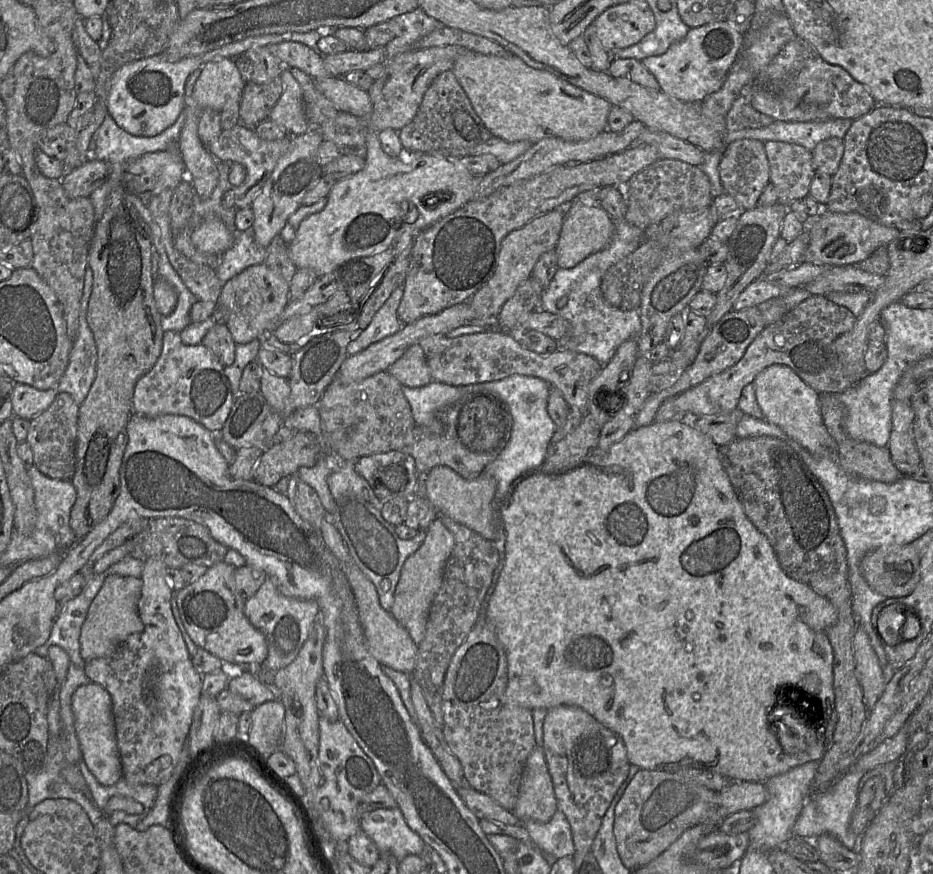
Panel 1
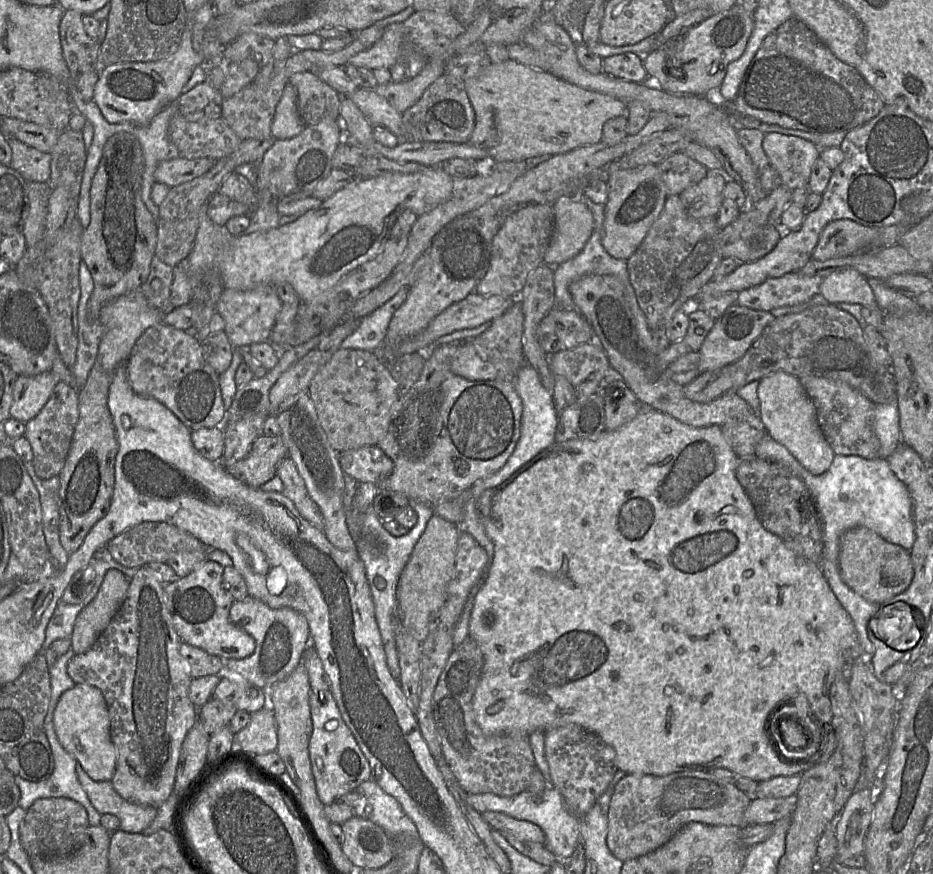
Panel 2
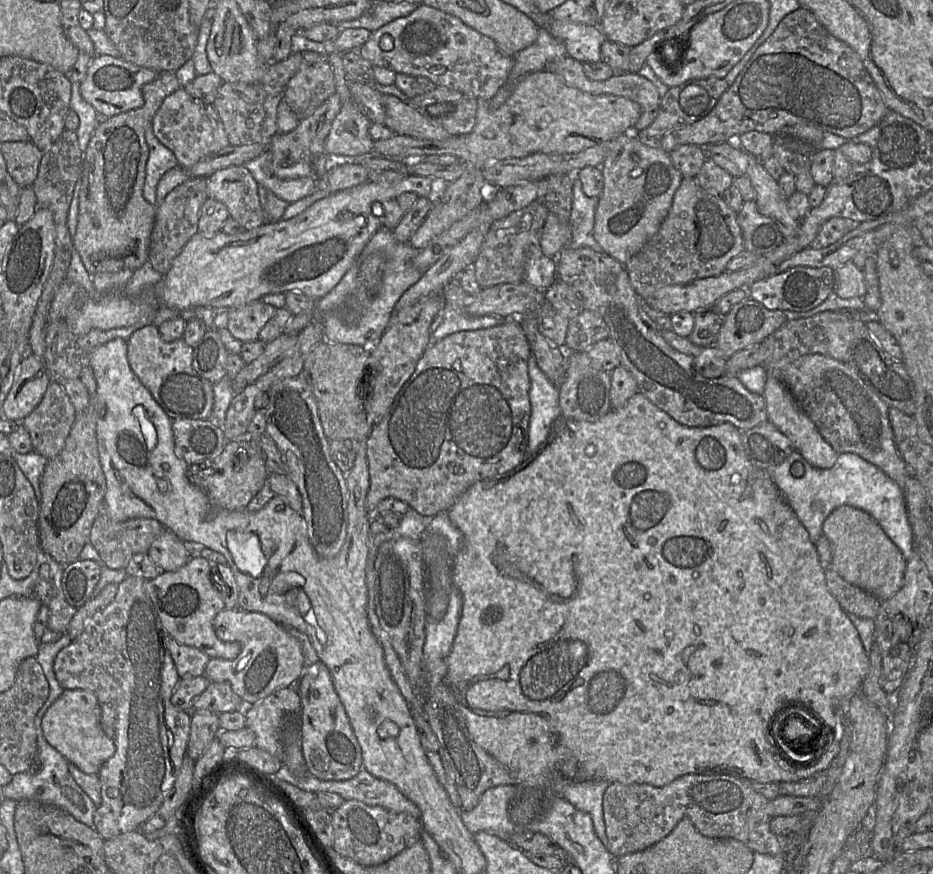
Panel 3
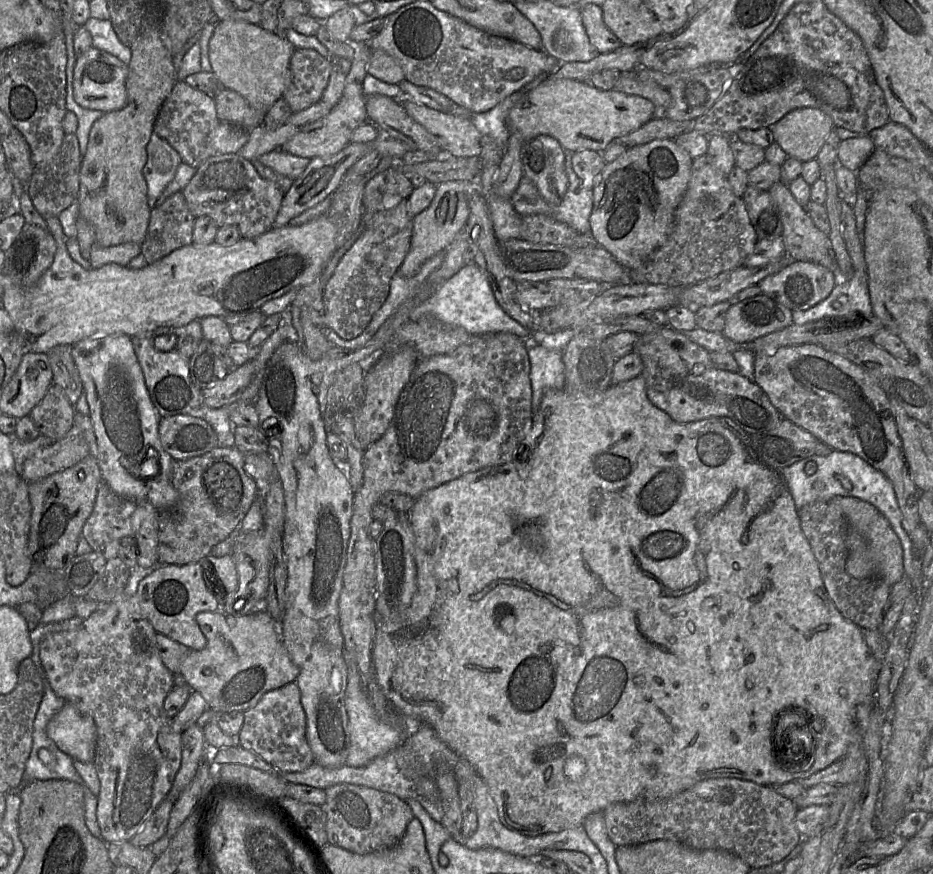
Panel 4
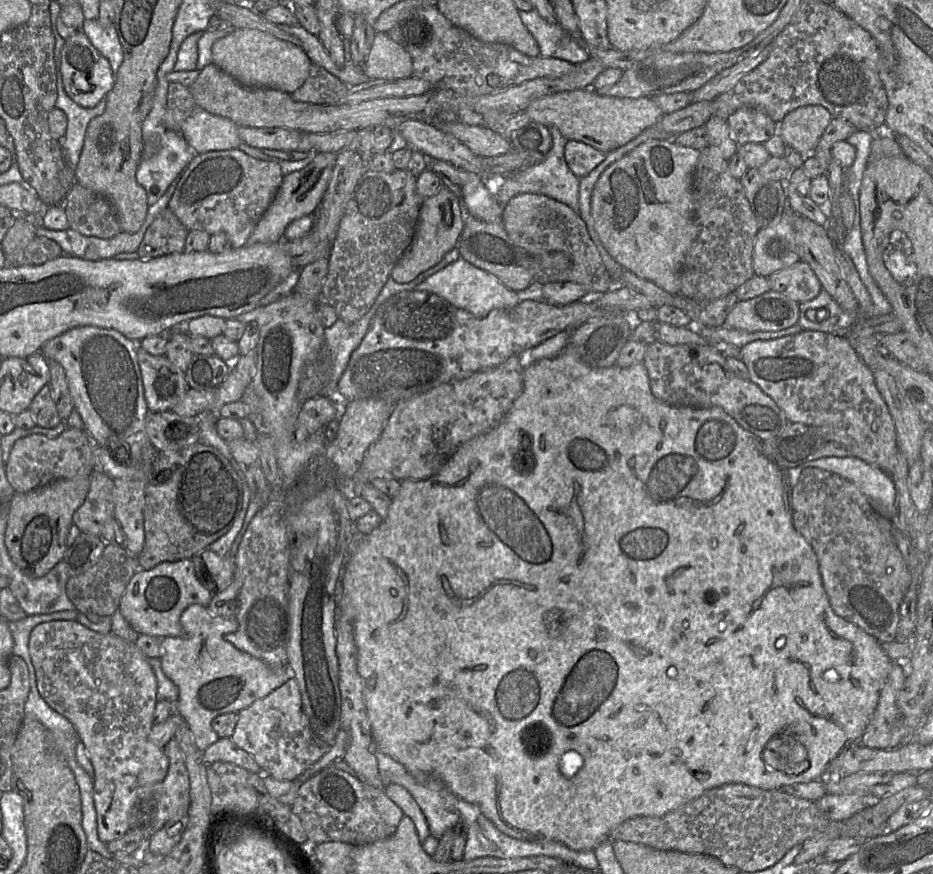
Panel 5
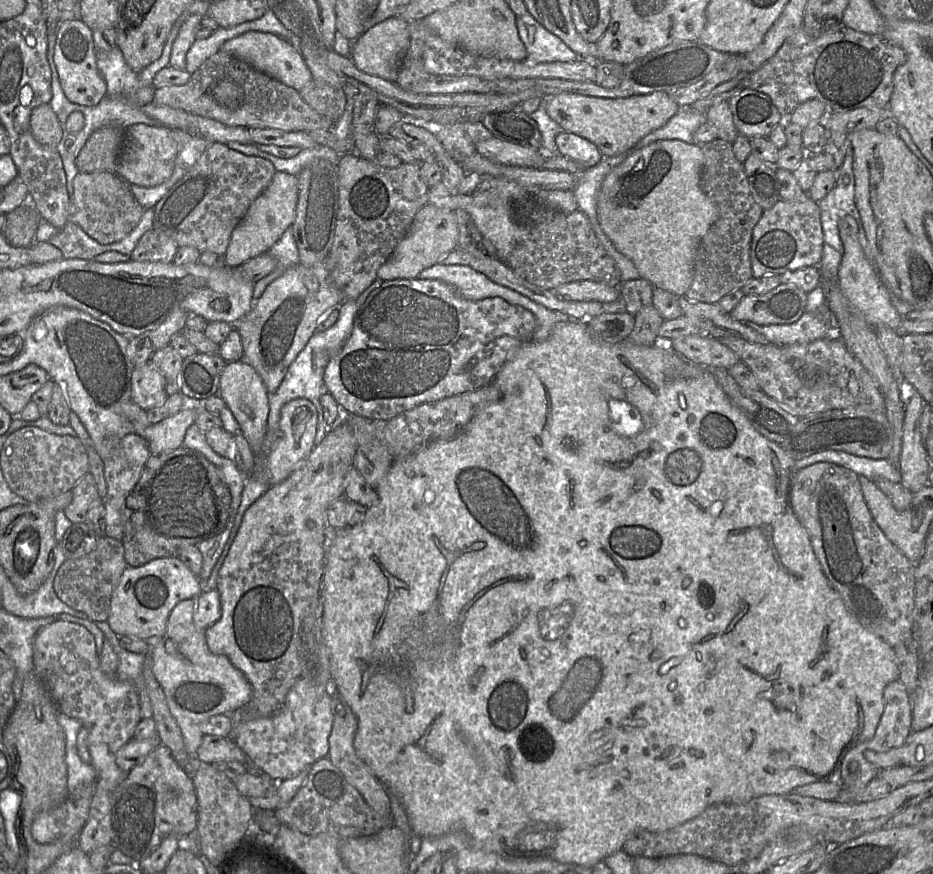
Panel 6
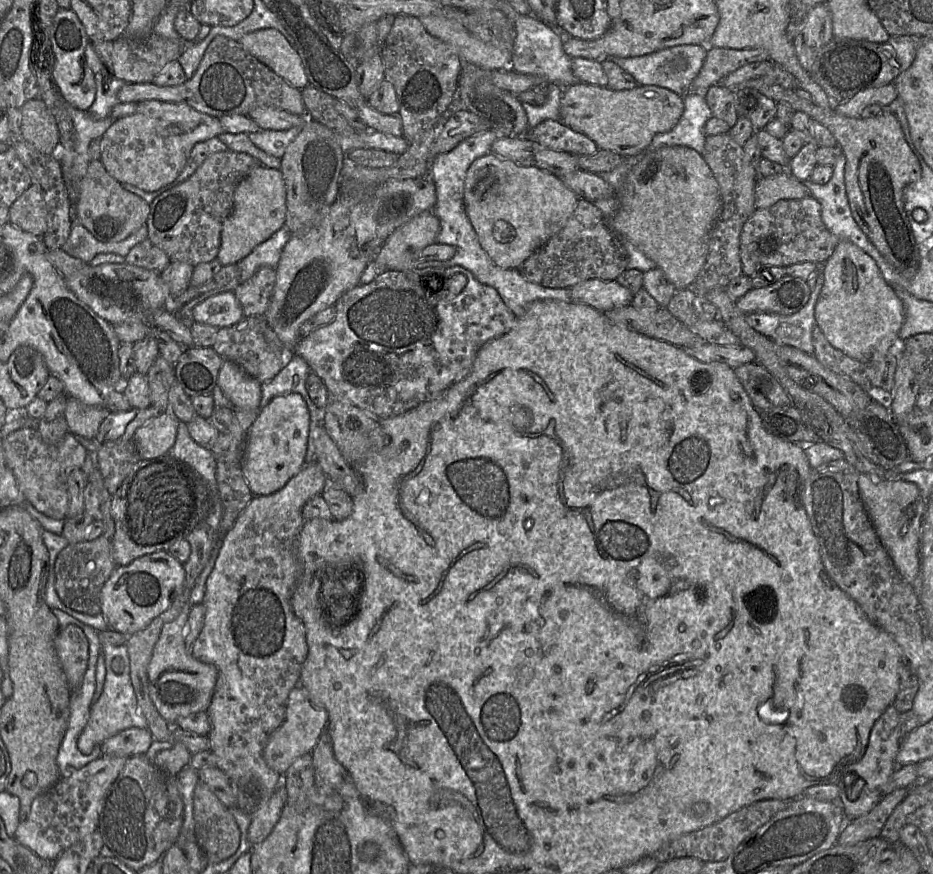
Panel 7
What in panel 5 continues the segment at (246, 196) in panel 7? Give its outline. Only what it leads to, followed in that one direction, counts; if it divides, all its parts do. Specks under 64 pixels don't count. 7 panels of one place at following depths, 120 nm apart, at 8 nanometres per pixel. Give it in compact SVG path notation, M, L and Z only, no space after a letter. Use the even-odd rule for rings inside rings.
M320 152L312 154L309 165L300 171L283 176L282 183L268 209L265 211L252 234L246 241L247 246L258 243L277 243L283 239L284 231L289 223L304 215L314 214L326 192L337 153Z

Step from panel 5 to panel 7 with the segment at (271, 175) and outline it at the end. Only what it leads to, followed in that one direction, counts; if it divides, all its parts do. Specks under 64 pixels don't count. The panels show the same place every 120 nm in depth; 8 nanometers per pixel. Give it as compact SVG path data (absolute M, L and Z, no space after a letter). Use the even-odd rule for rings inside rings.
M229 149L210 155L187 180L163 192L153 200L146 221L147 238L162 249L170 261L181 261L195 267L200 263L215 259L221 245L223 222L233 210L234 191L256 165L260 164L254 157Z

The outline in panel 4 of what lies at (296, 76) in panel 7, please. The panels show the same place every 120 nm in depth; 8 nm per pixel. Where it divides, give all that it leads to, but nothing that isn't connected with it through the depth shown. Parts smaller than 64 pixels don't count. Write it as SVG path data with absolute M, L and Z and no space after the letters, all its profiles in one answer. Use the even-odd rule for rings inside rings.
M236 19L220 21L209 41L209 61L221 88L239 93L263 117L290 82L290 59L296 48L283 36Z

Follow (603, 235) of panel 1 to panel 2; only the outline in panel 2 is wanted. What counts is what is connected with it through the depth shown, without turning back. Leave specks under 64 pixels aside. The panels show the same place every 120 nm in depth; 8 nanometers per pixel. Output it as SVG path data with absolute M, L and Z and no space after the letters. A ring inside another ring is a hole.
M563 196L553 204L554 233L544 255L550 266L559 265L581 252L594 227L591 210L579 199Z

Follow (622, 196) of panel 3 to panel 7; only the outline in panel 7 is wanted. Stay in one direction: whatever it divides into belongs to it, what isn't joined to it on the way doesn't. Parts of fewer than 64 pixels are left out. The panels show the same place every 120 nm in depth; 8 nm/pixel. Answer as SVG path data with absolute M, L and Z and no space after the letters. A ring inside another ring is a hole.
M686 146L647 150L615 195L619 208L611 229L651 259L676 290L691 288L706 262L710 234L723 206L719 185L703 156Z

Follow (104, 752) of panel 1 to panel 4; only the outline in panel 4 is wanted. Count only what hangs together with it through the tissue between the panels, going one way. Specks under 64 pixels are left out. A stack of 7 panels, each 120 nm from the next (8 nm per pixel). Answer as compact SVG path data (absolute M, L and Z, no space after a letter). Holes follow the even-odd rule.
M66 703L47 724L47 735L73 760L93 762L97 743L94 720L73 704Z

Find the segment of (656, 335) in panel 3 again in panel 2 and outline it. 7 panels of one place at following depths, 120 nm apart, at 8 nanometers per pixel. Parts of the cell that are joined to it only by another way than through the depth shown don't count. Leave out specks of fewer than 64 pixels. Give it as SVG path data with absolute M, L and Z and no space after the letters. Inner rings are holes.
M586 274L574 280L569 290L580 313L592 326L610 366L620 374L619 377L622 377L643 406L671 415L694 427L721 426L730 420L746 419L754 413L736 392L725 393L707 403L691 401L685 397L683 386L657 369L656 355L644 346L638 336L631 310L631 302L636 294L629 282L623 283L611 274Z

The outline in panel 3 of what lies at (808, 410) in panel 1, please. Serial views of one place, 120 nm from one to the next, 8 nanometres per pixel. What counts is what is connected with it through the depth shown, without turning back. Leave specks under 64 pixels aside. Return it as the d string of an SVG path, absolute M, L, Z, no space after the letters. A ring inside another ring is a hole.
M767 377L762 395L766 403L768 421L792 442L795 451L798 451L813 467L820 469L833 467L839 454L822 437L813 421L802 411L792 394L777 377Z

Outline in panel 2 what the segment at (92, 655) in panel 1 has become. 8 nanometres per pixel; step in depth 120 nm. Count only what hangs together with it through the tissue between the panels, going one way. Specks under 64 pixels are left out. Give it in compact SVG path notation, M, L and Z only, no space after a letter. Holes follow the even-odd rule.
M116 569L109 570L96 597L79 613L71 636L75 654L88 651L120 610L130 580Z

